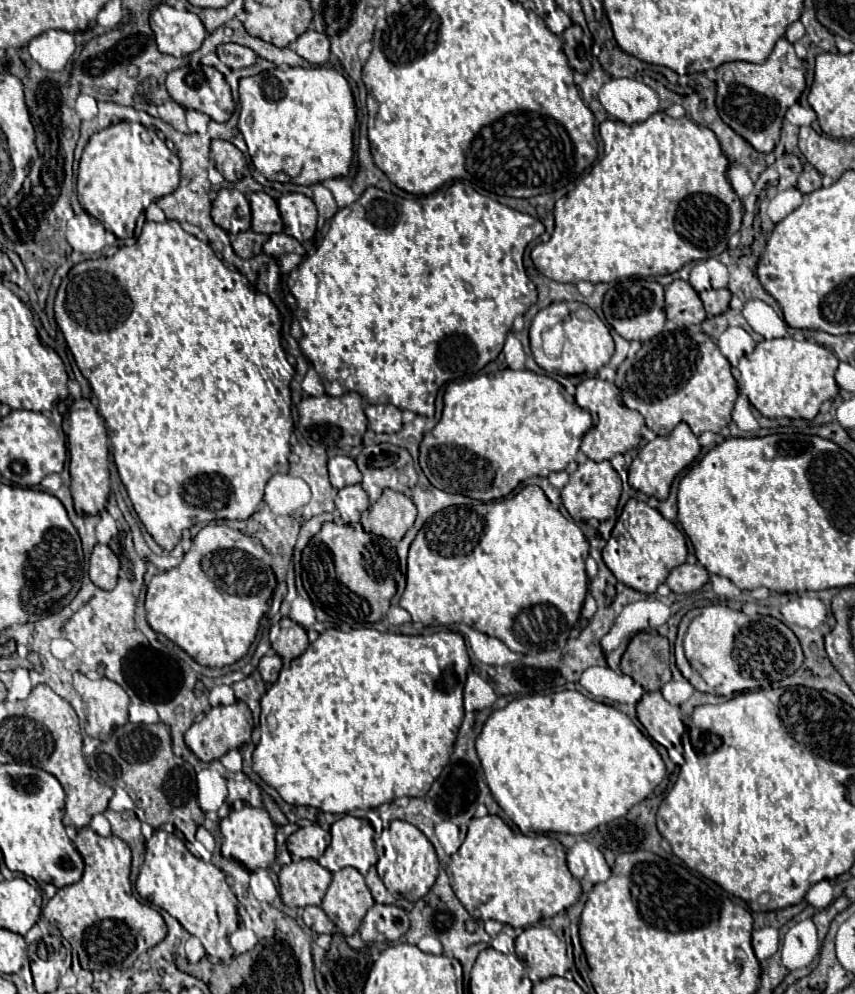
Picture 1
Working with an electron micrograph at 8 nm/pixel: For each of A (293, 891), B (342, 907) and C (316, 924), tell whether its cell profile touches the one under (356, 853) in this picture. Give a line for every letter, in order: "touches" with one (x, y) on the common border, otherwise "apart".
A: touches (324, 867)
B: touches (350, 866)
C: apart

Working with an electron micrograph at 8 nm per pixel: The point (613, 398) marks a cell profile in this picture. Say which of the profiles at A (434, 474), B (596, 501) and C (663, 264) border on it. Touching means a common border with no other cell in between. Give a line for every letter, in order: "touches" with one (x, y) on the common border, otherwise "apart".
A: touches (582, 408)
B: touches (595, 460)
C: apart

